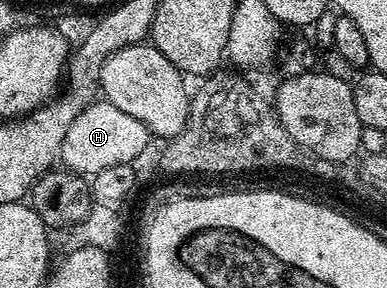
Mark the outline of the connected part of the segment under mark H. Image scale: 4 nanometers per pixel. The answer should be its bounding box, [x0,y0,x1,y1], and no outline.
[61,98,152,178]

